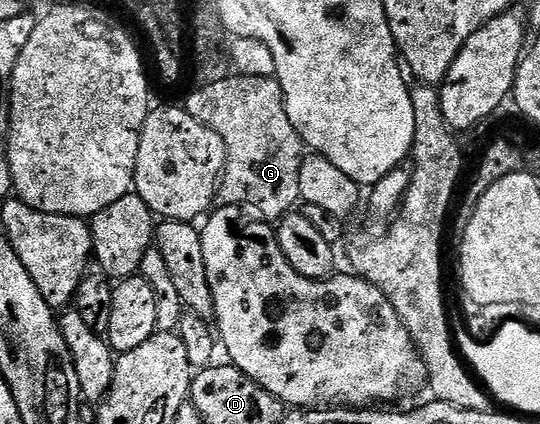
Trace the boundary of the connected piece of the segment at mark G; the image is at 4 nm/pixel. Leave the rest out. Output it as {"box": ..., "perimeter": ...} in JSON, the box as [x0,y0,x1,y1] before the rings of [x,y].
{"box":[186,74,306,218],"perimeter":[[[230,74],[222,82],[196,86],[188,96],[186,107],[190,115],[198,118],[198,122],[210,126],[210,130],[214,130],[214,134],[218,134],[218,138],[222,138],[226,146],[224,175],[220,177],[218,189],[218,200],[221,205],[249,204],[264,215],[261,217],[279,218],[287,216],[301,203],[298,174],[302,170],[306,145],[298,130],[294,130],[294,122],[290,122],[290,114],[286,114],[282,86],[275,78]]]}

